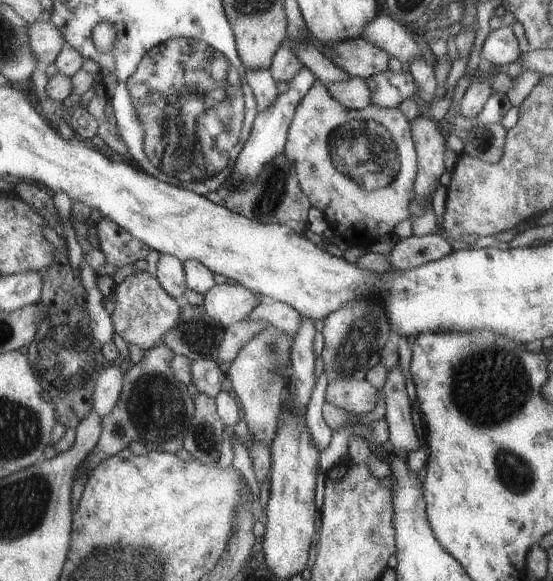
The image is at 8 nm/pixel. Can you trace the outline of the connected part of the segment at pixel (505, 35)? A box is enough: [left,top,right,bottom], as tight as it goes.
[481,25,522,68]

